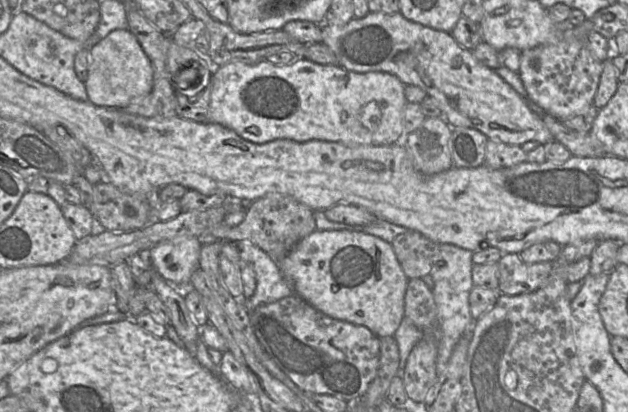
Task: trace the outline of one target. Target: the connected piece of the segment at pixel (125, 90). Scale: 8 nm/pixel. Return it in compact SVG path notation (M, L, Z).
M128 29L114 30L90 48L88 78L89 101L99 107L125 108L147 96L153 88L154 70L136 36Z

